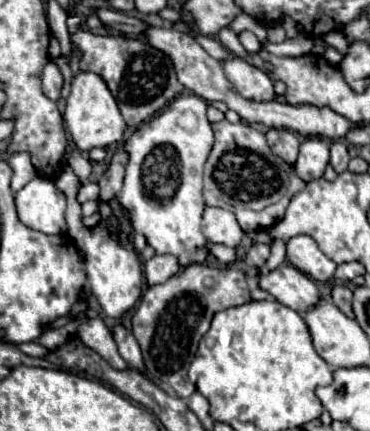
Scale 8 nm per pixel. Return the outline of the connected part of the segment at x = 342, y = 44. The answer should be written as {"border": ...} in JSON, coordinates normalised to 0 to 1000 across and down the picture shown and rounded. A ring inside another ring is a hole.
{"border":[[[889,74],[868,90],[886,100],[892,107],[908,111],[919,123],[932,125],[941,118],[941,100],[935,86],[922,74]]]}

